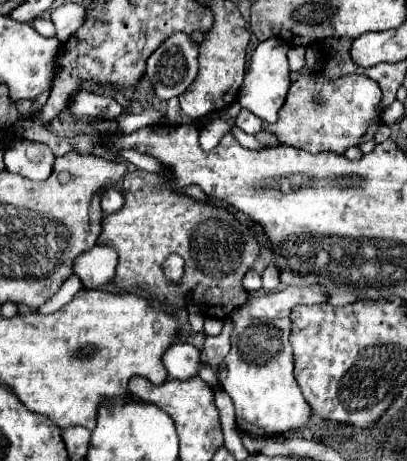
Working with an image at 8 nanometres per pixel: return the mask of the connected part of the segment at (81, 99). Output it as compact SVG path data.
M78 89L72 95L72 113L74 115L94 115L102 119L116 119L122 113L122 107L116 103L114 97L96 95L84 89Z

